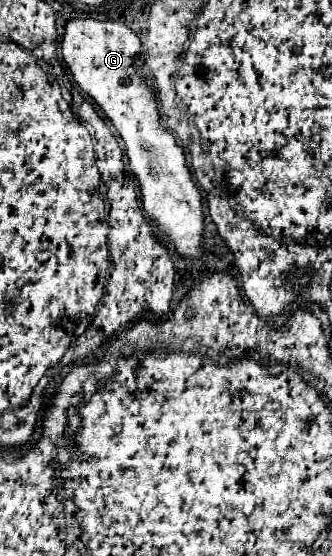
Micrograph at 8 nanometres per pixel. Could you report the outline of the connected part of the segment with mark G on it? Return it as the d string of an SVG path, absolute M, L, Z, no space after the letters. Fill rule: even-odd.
M74 19L66 23L62 41L64 61L80 89L94 99L120 133L130 159L130 171L140 181L144 211L166 231L170 243L182 257L198 259L204 241L202 197L192 181L180 145L172 143L174 137L160 123L154 91L134 67L136 55L143 51L138 35L122 21Z

